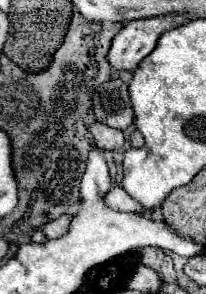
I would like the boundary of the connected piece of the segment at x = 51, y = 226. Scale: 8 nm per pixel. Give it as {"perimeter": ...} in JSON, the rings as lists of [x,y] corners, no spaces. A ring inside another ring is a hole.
{"perimeter":[[[64,214],[64,216],[60,216],[58,220],[52,220],[52,222],[48,222],[46,226],[42,226],[42,232],[44,232],[48,238],[60,238],[60,236],[64,236],[64,234],[68,232],[72,220],[74,220],[74,214]]]}

